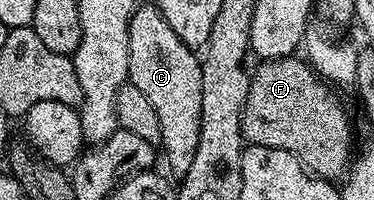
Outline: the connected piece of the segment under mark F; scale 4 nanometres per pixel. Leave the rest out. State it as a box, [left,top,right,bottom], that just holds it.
[240,56,354,179]

